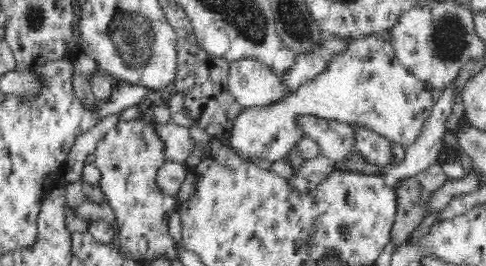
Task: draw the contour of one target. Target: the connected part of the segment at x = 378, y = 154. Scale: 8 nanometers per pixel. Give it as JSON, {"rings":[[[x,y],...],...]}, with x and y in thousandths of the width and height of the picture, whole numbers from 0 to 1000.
{"rings":[[[720,470],[728,508],[728,560],[735,560],[761,609],[790,617],[800,632],[802,549],[800,526],[774,492],[753,485],[749,470]]]}

